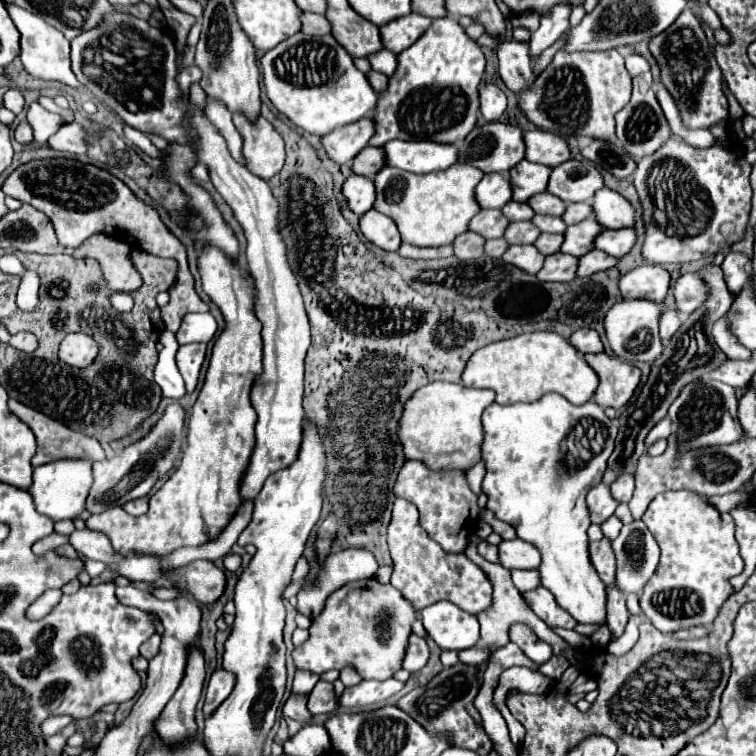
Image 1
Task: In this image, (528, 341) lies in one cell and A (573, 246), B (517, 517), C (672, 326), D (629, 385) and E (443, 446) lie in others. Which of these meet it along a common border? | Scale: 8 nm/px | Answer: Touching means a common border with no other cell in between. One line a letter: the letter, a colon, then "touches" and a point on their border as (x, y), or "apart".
A: apart
B: touches (542, 396)
C: apart
D: touches (594, 373)
E: touches (480, 388)

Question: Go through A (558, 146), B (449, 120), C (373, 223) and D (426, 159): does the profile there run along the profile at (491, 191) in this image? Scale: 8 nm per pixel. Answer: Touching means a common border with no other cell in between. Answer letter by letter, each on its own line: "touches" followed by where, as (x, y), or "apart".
A: apart
B: apart
C: apart
D: apart

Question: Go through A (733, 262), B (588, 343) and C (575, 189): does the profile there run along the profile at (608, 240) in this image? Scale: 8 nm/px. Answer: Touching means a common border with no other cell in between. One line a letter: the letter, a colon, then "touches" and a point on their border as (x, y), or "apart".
A: apart
B: apart
C: apart

